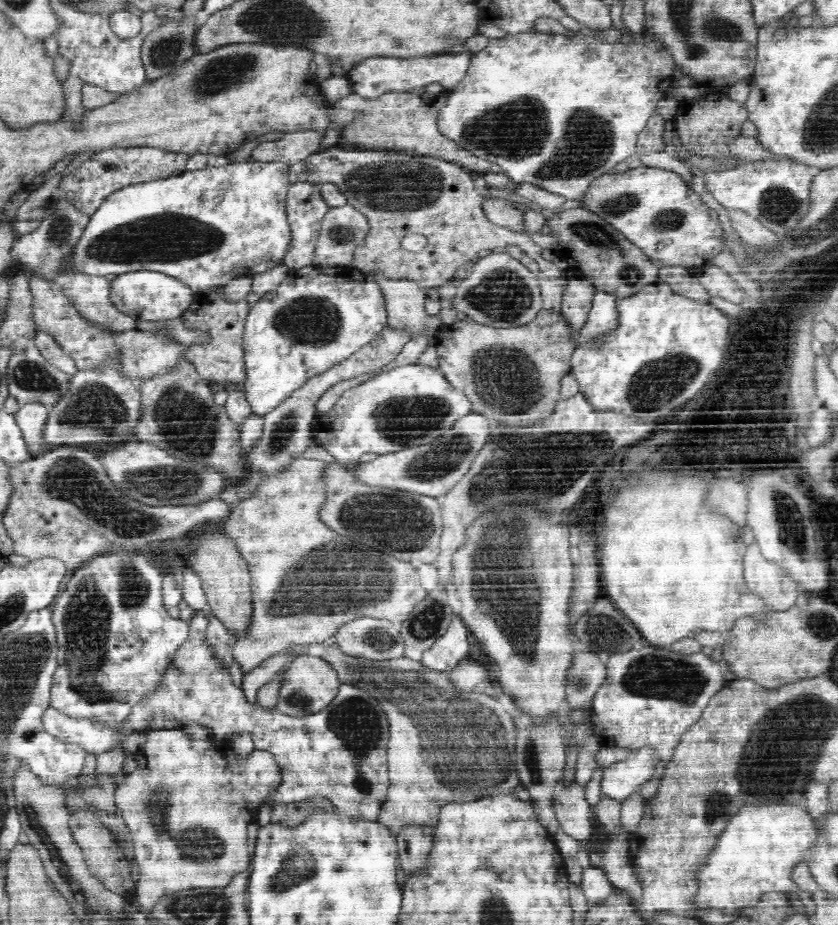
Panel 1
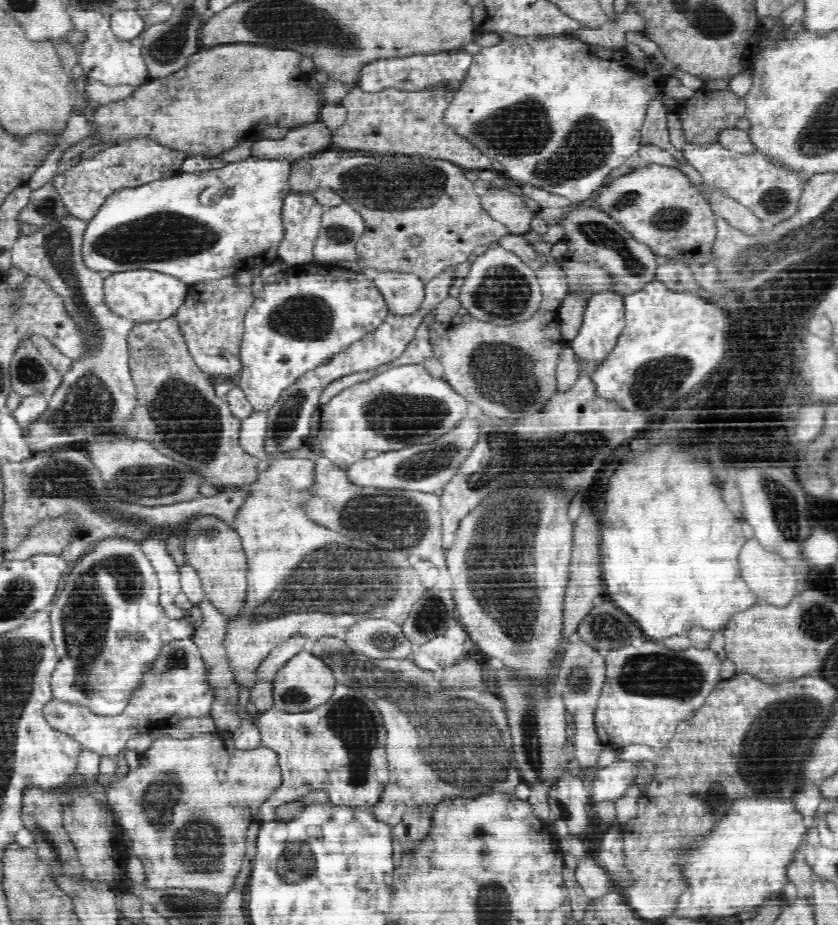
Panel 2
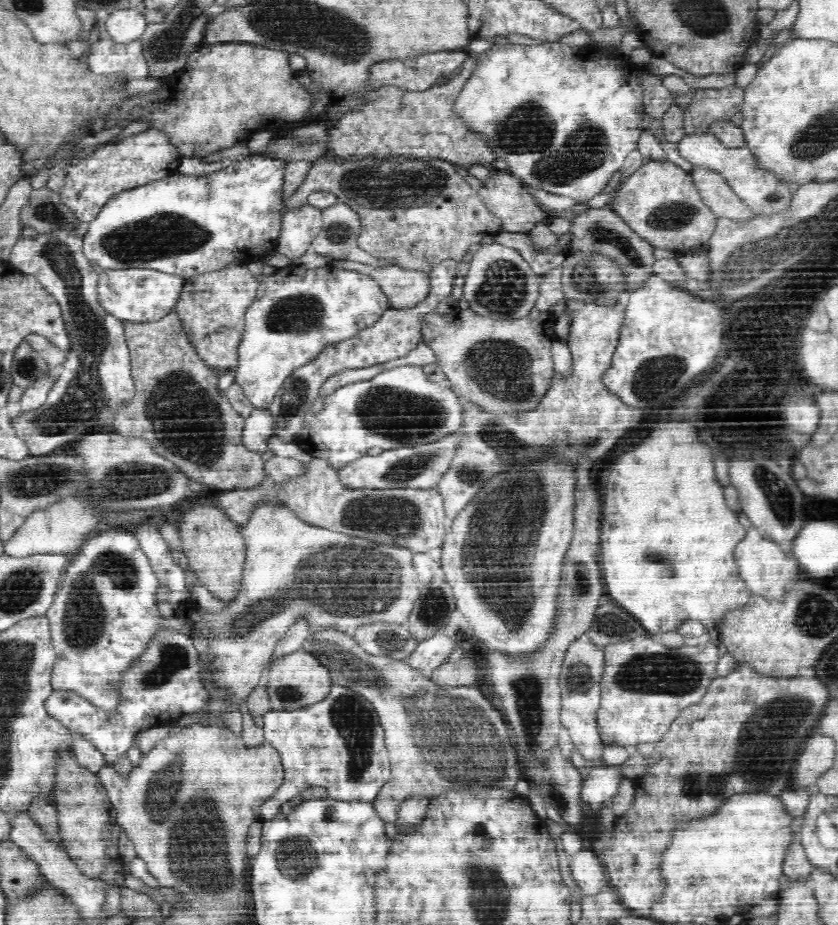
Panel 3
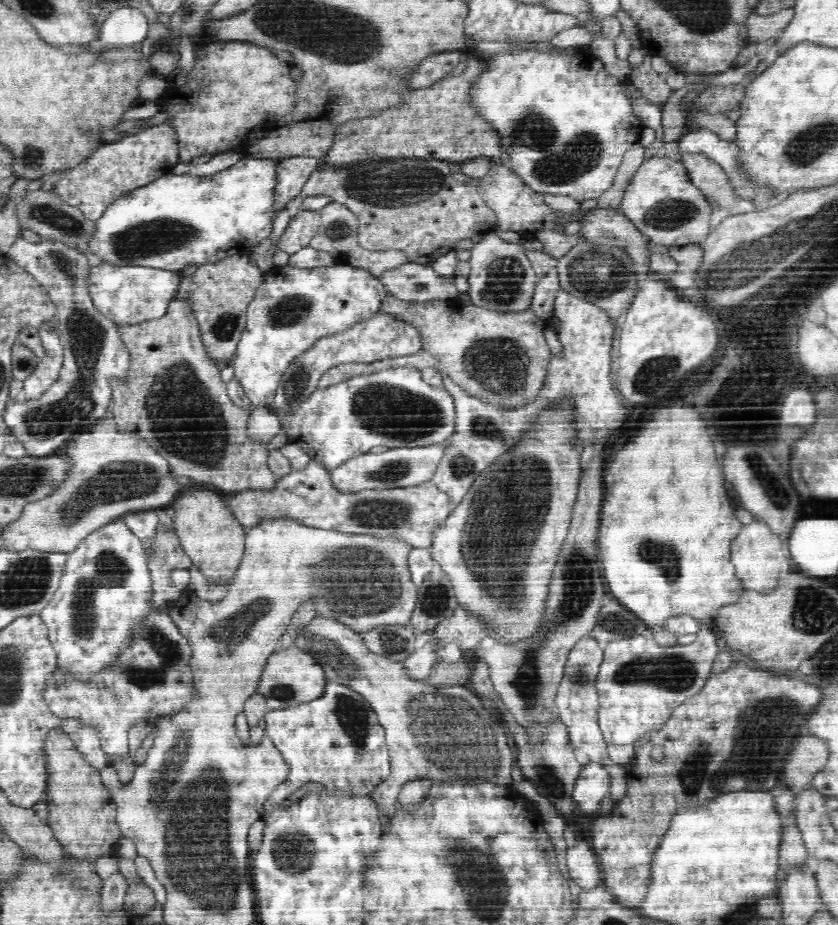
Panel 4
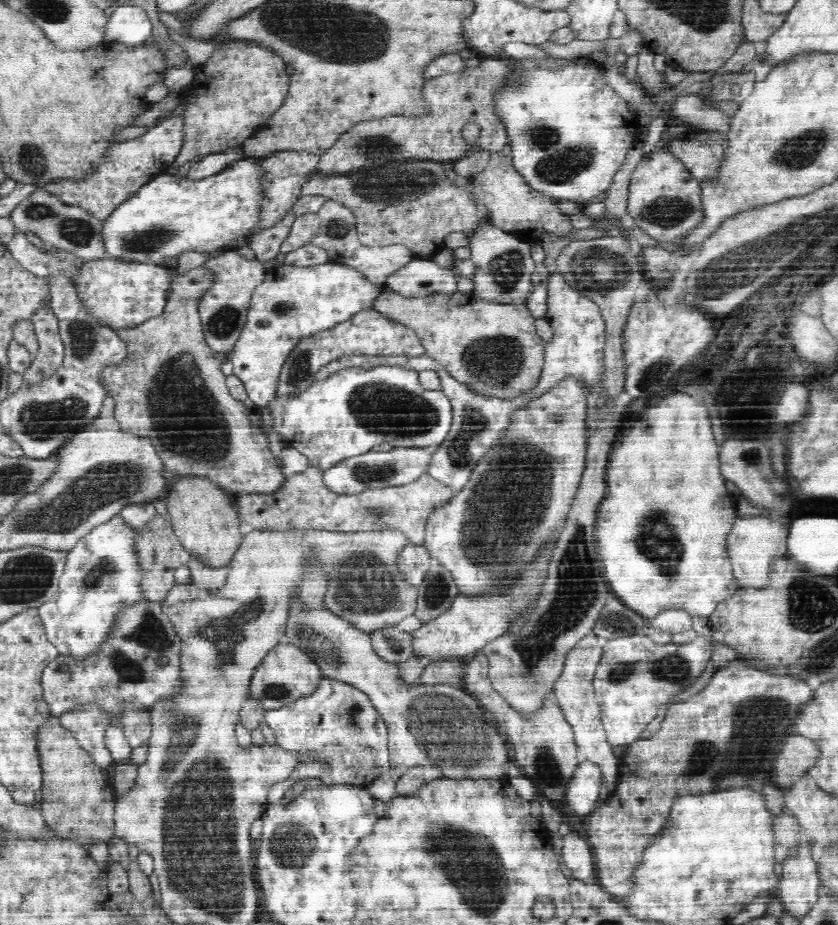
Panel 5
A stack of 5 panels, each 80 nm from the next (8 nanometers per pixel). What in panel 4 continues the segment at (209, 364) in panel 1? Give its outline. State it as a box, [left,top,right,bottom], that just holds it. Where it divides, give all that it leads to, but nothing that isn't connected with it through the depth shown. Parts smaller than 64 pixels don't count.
[178,253,264,363]

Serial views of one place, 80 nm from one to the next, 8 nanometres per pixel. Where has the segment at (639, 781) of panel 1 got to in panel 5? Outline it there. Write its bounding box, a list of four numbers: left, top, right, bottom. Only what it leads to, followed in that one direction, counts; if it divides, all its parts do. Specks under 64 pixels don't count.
[565,762,602,816]

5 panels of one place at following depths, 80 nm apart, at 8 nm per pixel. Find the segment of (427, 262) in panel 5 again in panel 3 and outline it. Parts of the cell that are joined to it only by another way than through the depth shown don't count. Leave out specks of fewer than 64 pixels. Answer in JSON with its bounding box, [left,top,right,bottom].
[330,259,431,309]

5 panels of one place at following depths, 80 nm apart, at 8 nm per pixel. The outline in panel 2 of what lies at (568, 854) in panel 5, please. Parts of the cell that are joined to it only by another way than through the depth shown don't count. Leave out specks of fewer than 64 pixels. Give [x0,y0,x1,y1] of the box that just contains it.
[576,853,615,900]

